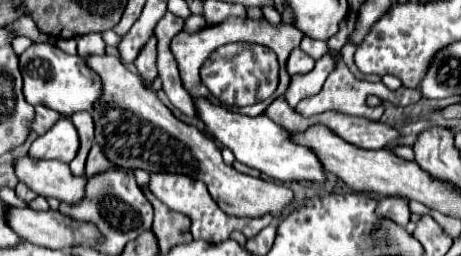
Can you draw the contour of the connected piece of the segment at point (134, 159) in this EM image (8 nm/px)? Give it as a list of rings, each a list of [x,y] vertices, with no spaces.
[[[91,54],[85,62],[99,74],[103,84],[101,98],[91,110],[95,122],[95,142],[115,166],[141,168],[145,172],[175,172],[203,180],[213,200],[229,216],[261,218],[269,214],[273,220],[279,220],[283,210],[293,204],[295,196],[291,188],[275,184],[273,180],[245,176],[233,166],[227,166],[221,158],[221,150],[195,126],[177,120],[157,94],[153,94],[153,90],[143,88],[139,74],[127,70],[117,56]]]

